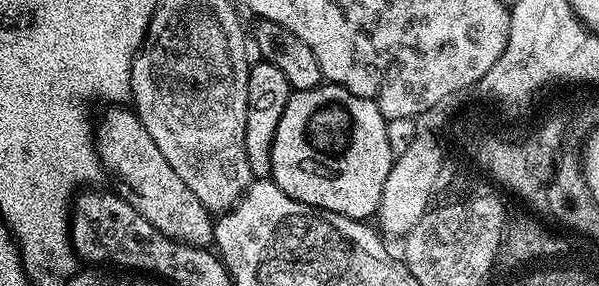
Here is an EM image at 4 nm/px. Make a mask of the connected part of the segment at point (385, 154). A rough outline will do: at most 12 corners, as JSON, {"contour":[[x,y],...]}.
{"contour":[[293,92],[271,179],[365,222],[394,156],[372,100]]}

